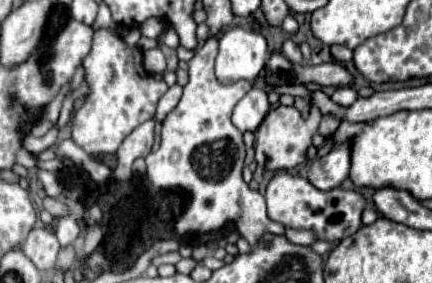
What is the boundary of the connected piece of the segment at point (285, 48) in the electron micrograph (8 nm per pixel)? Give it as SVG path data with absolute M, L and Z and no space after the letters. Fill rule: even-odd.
M286 39L284 43L282 43L282 53L290 59L290 61L302 61L302 53L300 53L300 47L292 41L292 39Z

